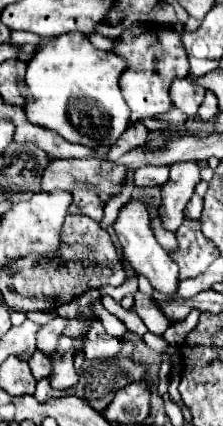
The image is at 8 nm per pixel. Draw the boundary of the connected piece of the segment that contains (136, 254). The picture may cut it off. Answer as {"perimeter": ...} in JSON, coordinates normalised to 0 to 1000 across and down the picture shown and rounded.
{"perimeter":[[[587,467],[578,477],[561,477],[525,500],[507,538],[552,580],[552,603],[605,631],[605,641],[650,646],[704,683],[776,688],[803,664],[803,631],[794,631],[794,617],[776,617],[776,608],[758,603],[758,594],[704,570],[677,538],[677,509],[668,509],[659,481],[623,467]]]}

